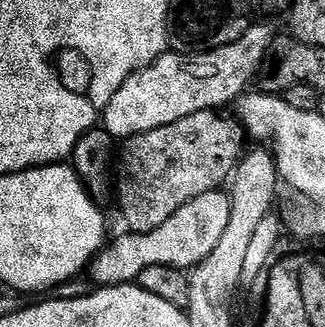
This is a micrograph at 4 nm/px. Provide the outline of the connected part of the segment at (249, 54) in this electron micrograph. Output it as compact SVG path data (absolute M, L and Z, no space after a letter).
M254 24L245 32L242 40L226 44L226 48L200 54L179 54L173 50L166 52L155 64L130 76L114 94L110 104L103 107L103 129L115 139L127 140L154 128L176 123L195 112L220 112L231 107L251 87L248 86L251 82L253 85L273 37L274 31L270 27Z

